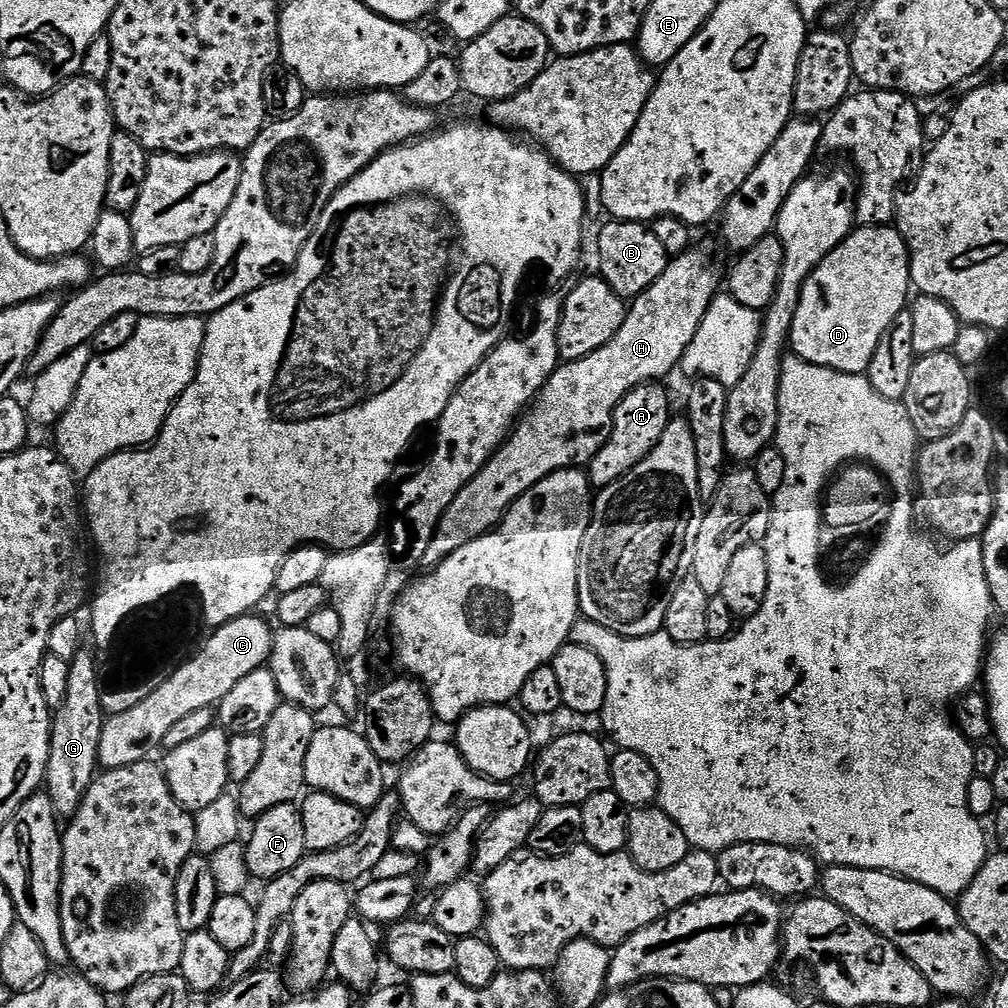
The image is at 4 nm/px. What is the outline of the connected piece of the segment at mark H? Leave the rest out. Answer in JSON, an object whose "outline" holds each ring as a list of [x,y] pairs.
{"outline":[[[693,246],[687,252],[683,252],[680,256],[673,256],[668,261],[666,270],[658,278],[658,282],[654,282],[654,286],[650,286],[642,295],[635,297],[631,301],[630,307],[627,309],[624,321],[622,322],[622,330],[618,330],[618,334],[614,334],[614,338],[610,338],[610,342],[606,342],[606,346],[602,346],[598,350],[594,350],[594,354],[590,354],[581,360],[570,360],[561,363],[554,375],[548,379],[546,386],[541,390],[538,399],[535,401],[534,407],[527,413],[524,419],[515,425],[514,431],[509,435],[506,443],[501,447],[500,451],[488,461],[488,465],[484,467],[477,476],[467,484],[458,494],[458,498],[454,498],[454,502],[450,502],[450,506],[446,510],[446,514],[442,514],[442,518],[436,527],[434,538],[430,538],[430,546],[426,546],[426,554],[424,555],[422,564],[425,569],[431,570],[438,567],[442,561],[450,554],[454,554],[454,550],[458,550],[462,546],[466,546],[466,542],[470,542],[474,538],[484,536],[492,531],[504,516],[508,513],[512,503],[516,501],[522,494],[526,494],[526,490],[530,490],[538,482],[542,482],[542,478],[546,478],[550,474],[554,474],[560,468],[575,468],[577,466],[587,465],[598,454],[598,450],[605,442],[608,441],[609,429],[612,426],[612,416],[616,412],[618,402],[622,402],[622,398],[626,398],[626,394],[630,394],[630,390],[634,390],[643,384],[651,384],[653,382],[663,381],[667,372],[676,372],[681,358],[686,354],[686,346],[690,346],[690,342],[694,342],[694,334],[698,334],[698,326],[702,322],[702,318],[706,314],[706,310],[710,306],[710,302],[721,291],[722,276],[716,273],[716,268],[712,265],[712,260],[703,252],[699,246]]]}

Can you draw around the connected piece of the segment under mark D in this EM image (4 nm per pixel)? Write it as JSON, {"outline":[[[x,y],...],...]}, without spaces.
{"outline":[[[860,226],[848,233],[842,243],[830,254],[826,254],[826,258],[822,258],[822,262],[813,269],[810,278],[802,286],[802,294],[798,302],[798,310],[794,314],[794,322],[792,323],[792,338],[790,348],[795,355],[801,360],[817,364],[823,368],[833,368],[839,372],[849,372],[851,376],[858,376],[867,373],[870,362],[874,358],[874,350],[878,350],[878,342],[882,342],[882,338],[892,327],[892,323],[901,319],[903,310],[909,303],[910,289],[912,288],[912,275],[910,274],[910,262],[908,261],[908,247],[902,238],[902,234],[894,226]]]}

